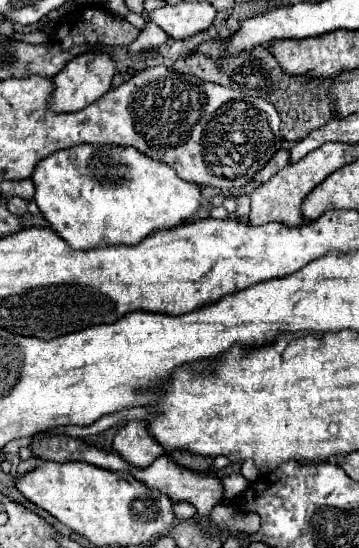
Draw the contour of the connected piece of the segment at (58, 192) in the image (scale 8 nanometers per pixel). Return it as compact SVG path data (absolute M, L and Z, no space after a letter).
M80 144L68 150L54 152L36 166L32 182L36 186L34 200L40 212L50 222L52 230L58 232L58 236L64 238L64 242L68 242L74 250L94 250L102 246L122 246L122 244L136 246L152 232L172 230L188 222L198 212L202 202L202 192L198 184L180 180L176 172L172 172L172 168L144 156L136 148L114 146L114 144L106 146Z

